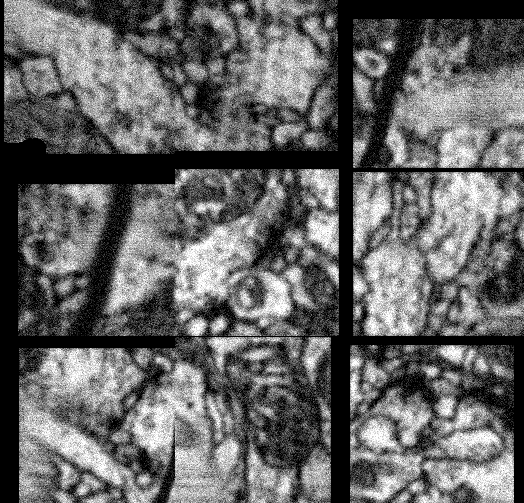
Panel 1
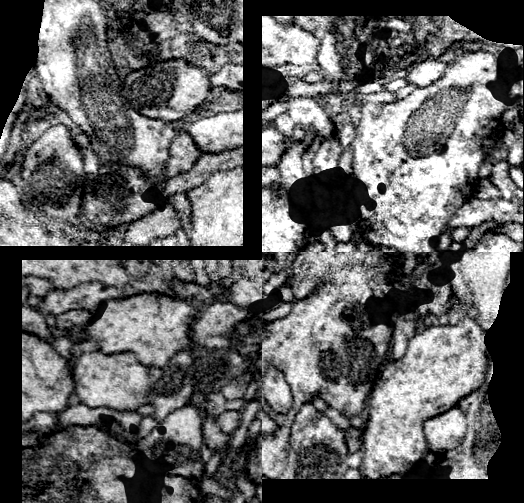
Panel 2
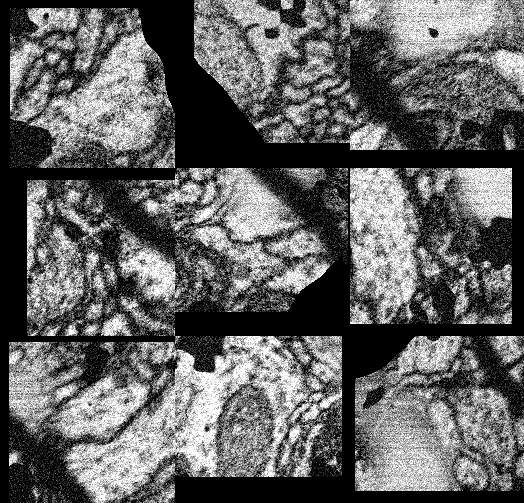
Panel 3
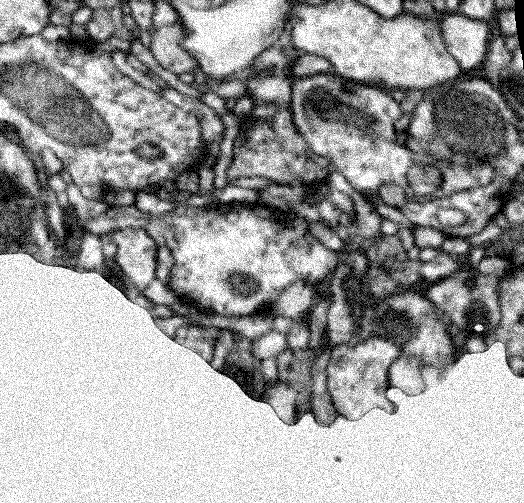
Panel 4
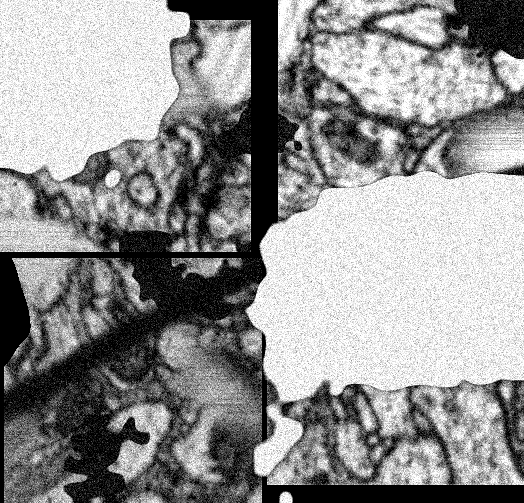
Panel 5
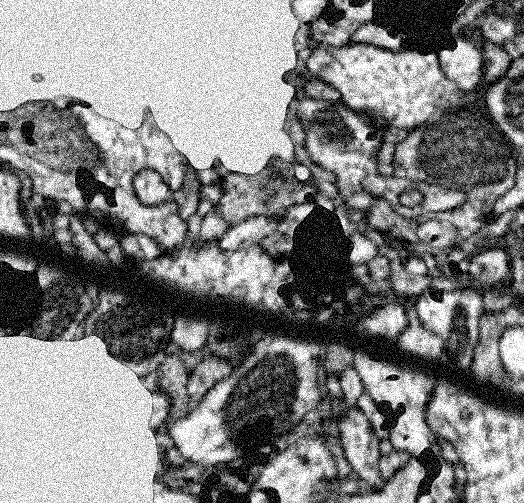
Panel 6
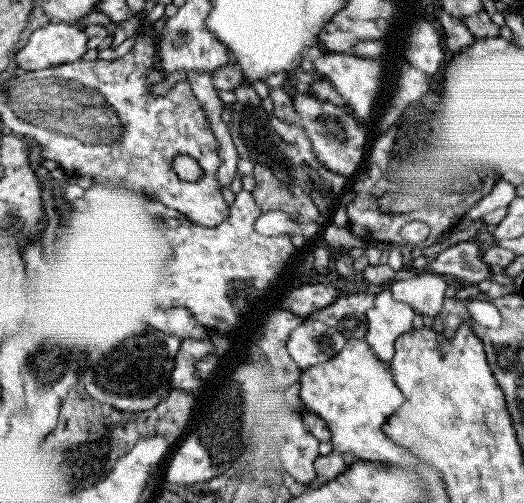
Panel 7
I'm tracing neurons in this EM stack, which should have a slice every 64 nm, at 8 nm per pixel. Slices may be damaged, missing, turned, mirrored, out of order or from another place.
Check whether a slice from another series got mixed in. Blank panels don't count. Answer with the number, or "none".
none

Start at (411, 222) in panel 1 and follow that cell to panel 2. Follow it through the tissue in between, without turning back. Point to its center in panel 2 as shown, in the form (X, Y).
(77, 318)

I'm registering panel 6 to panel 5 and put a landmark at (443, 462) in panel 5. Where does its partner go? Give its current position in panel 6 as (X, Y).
(462, 483)

